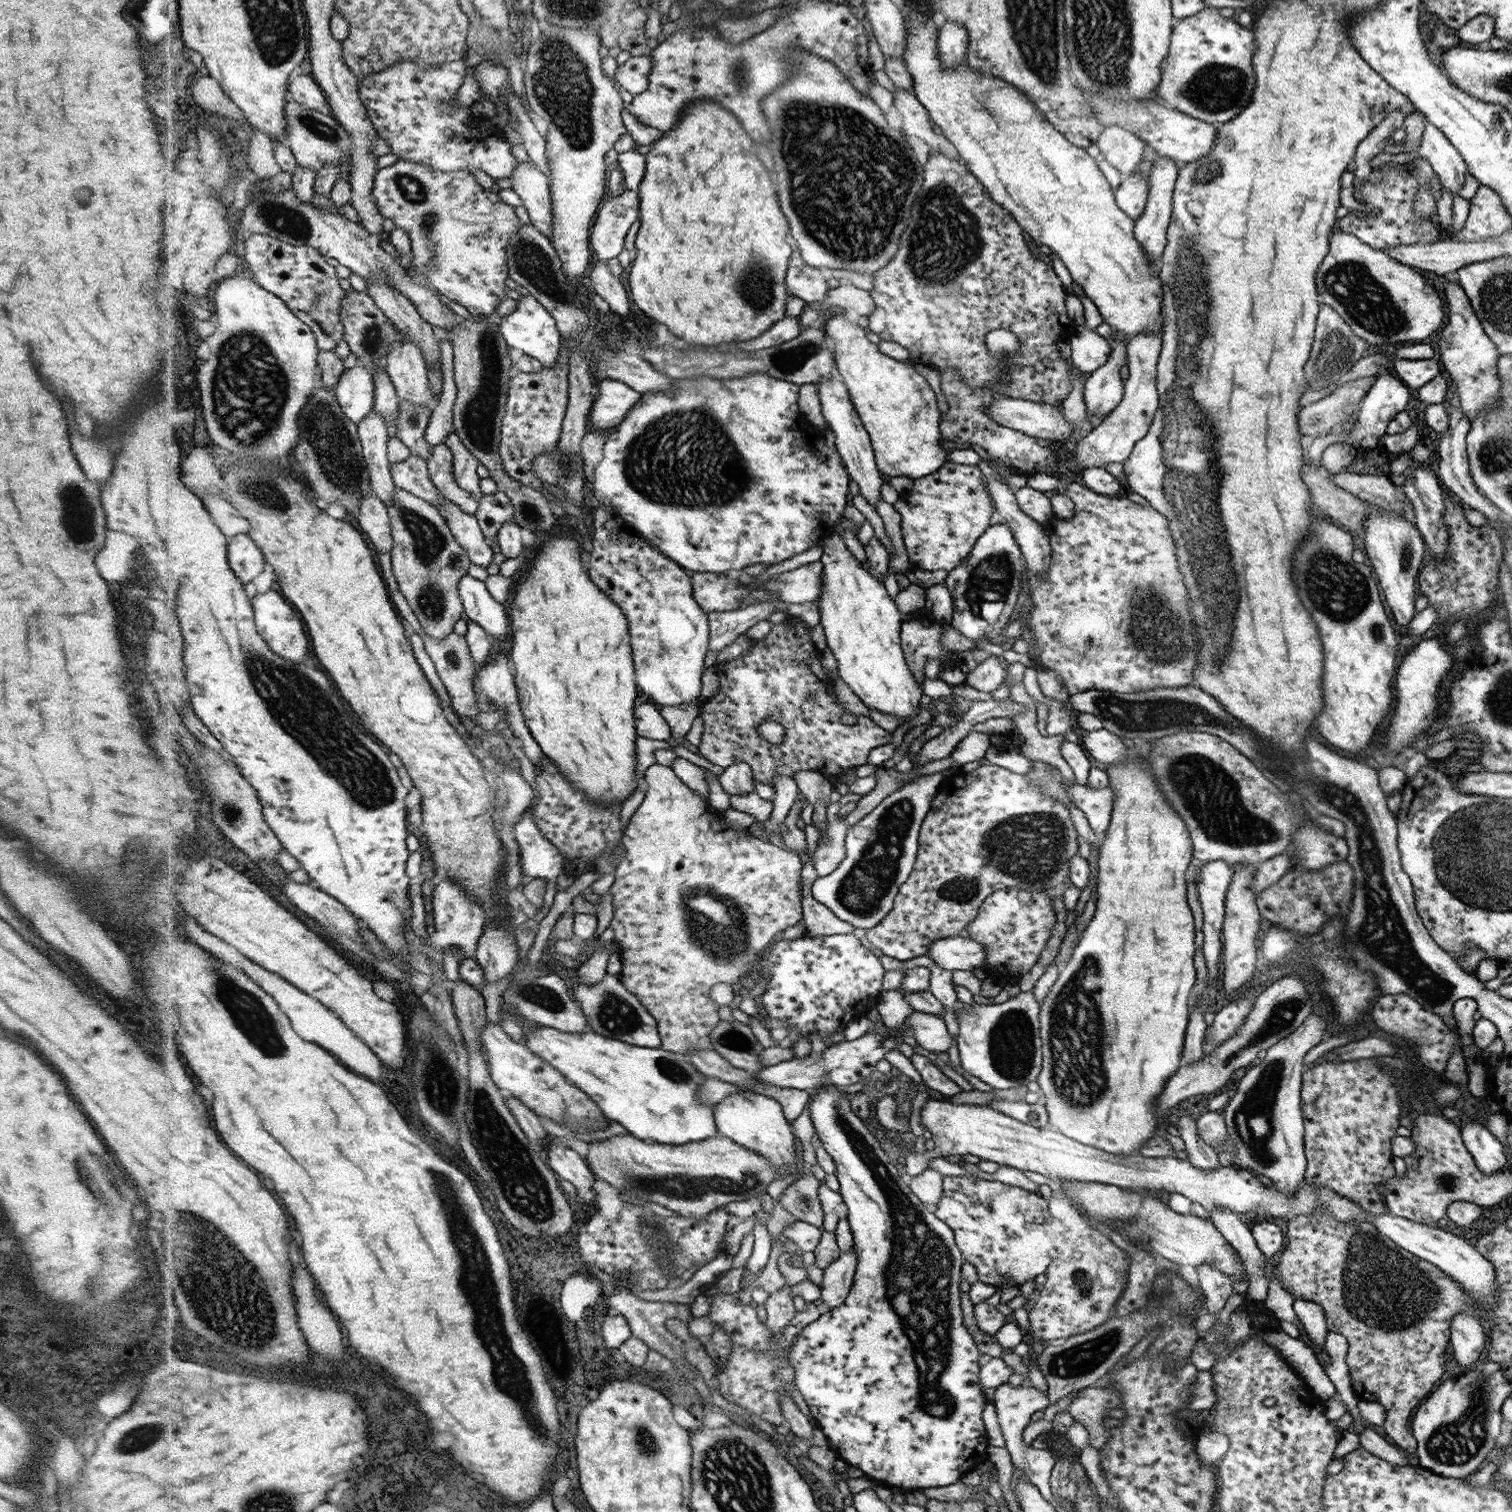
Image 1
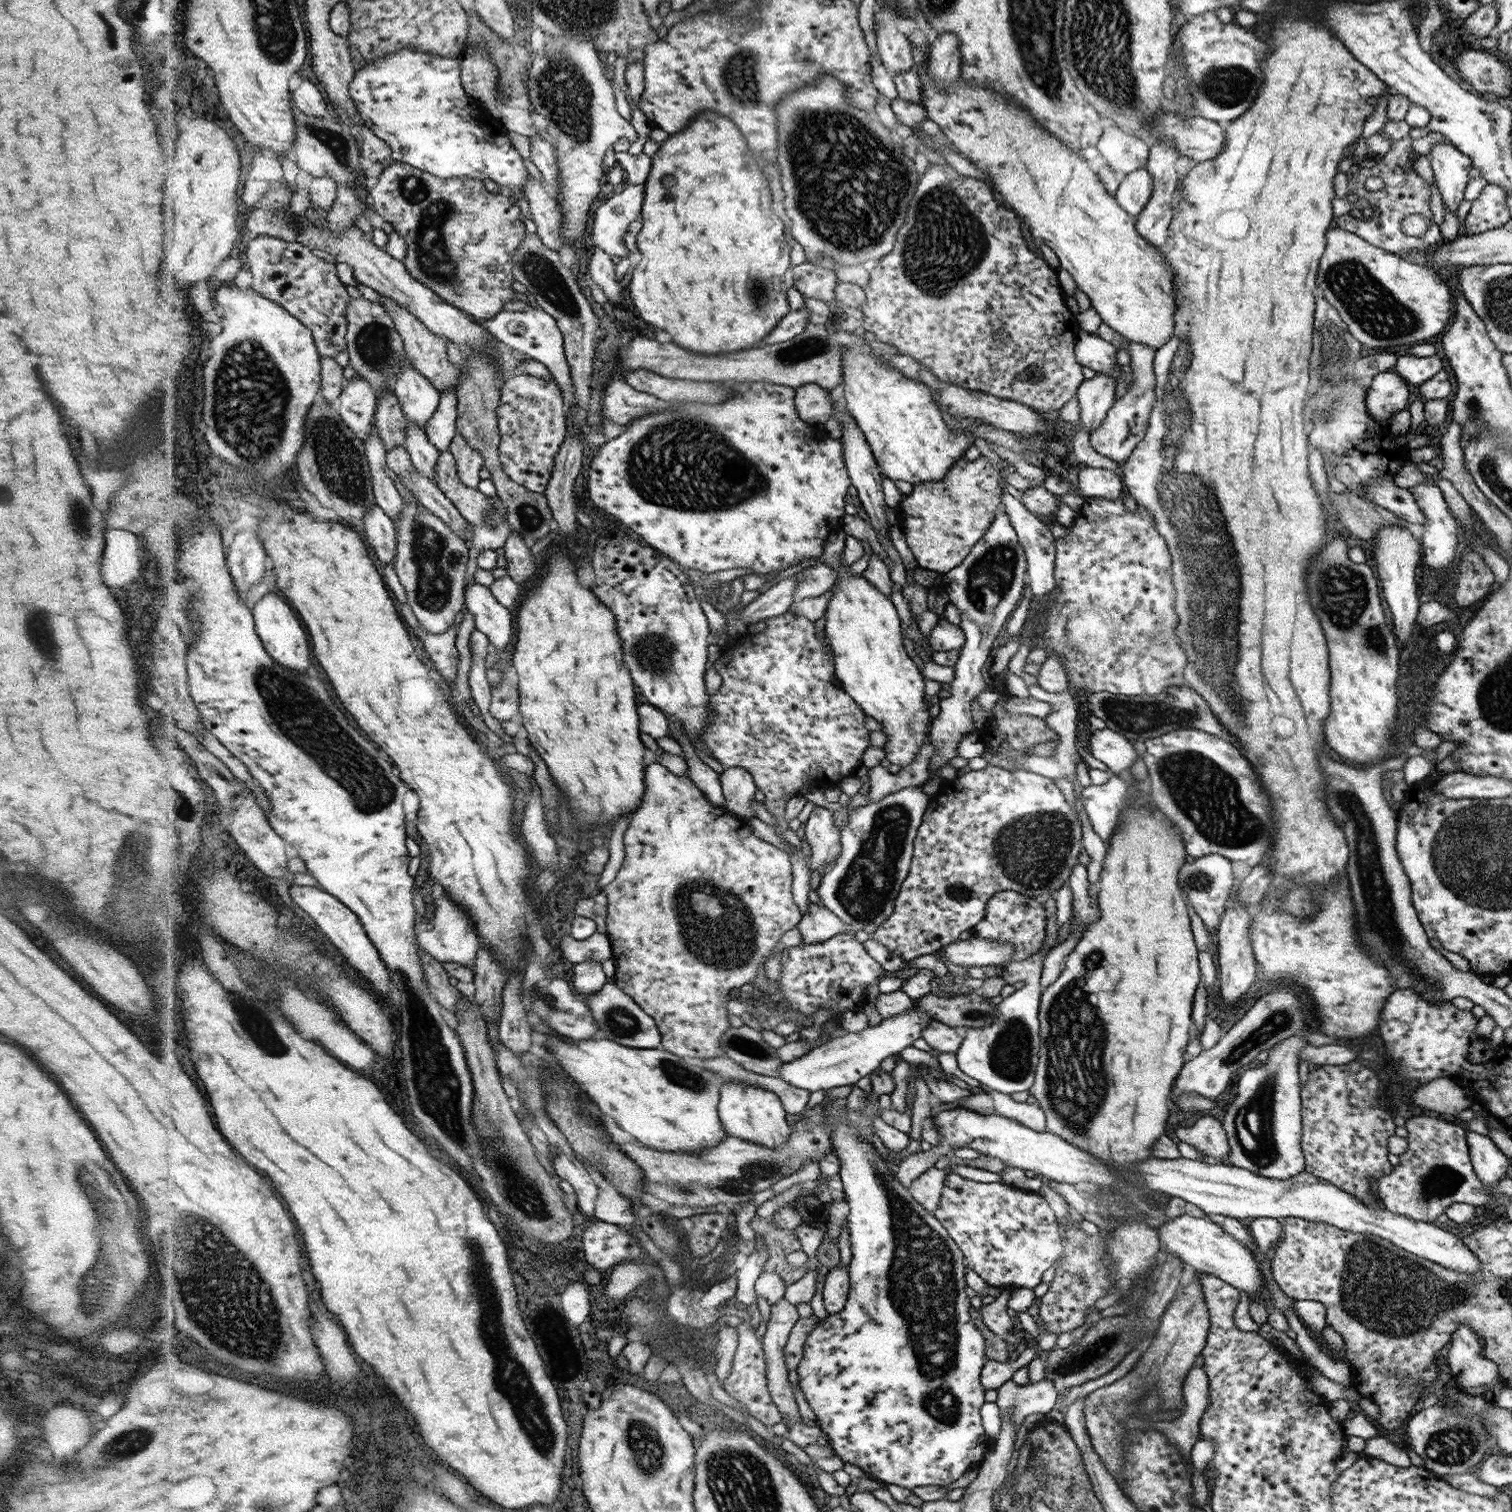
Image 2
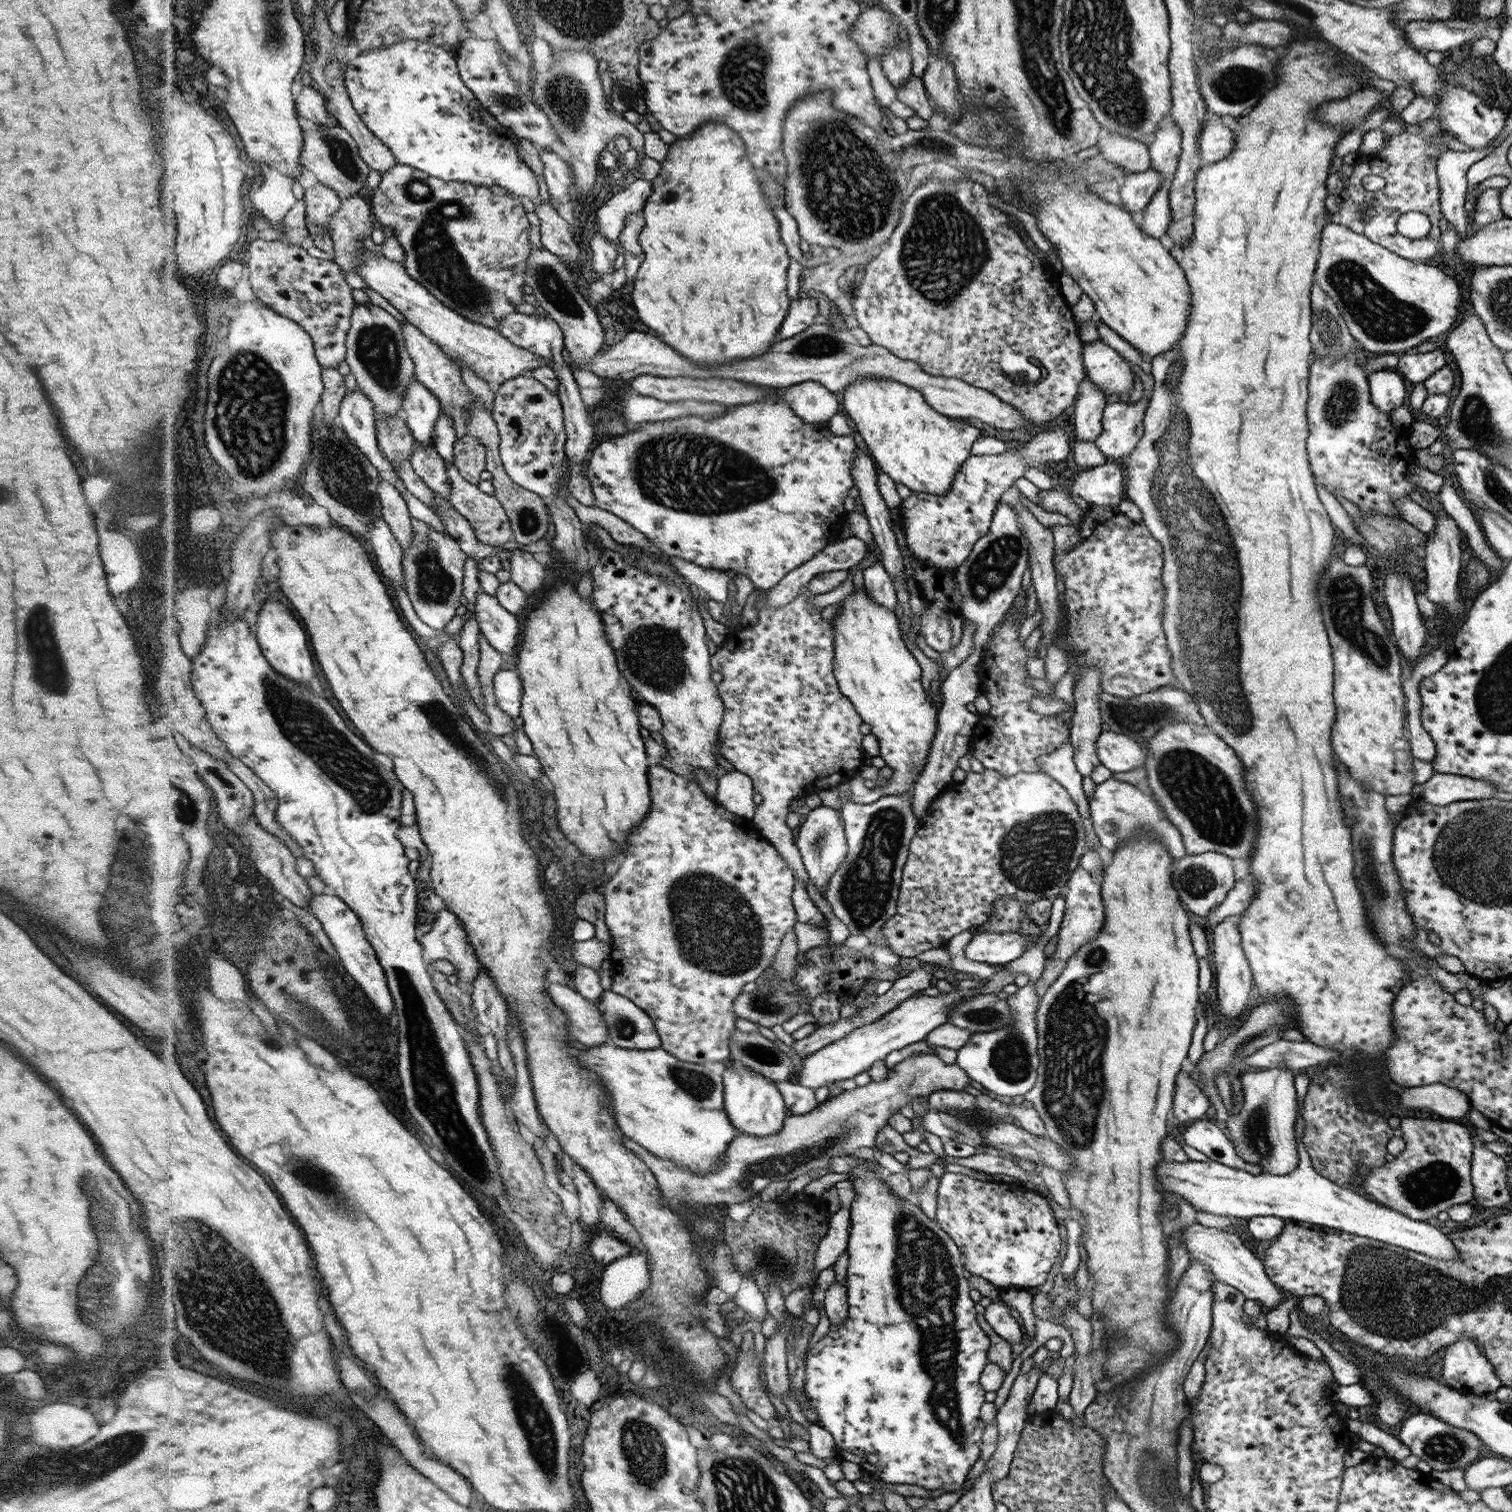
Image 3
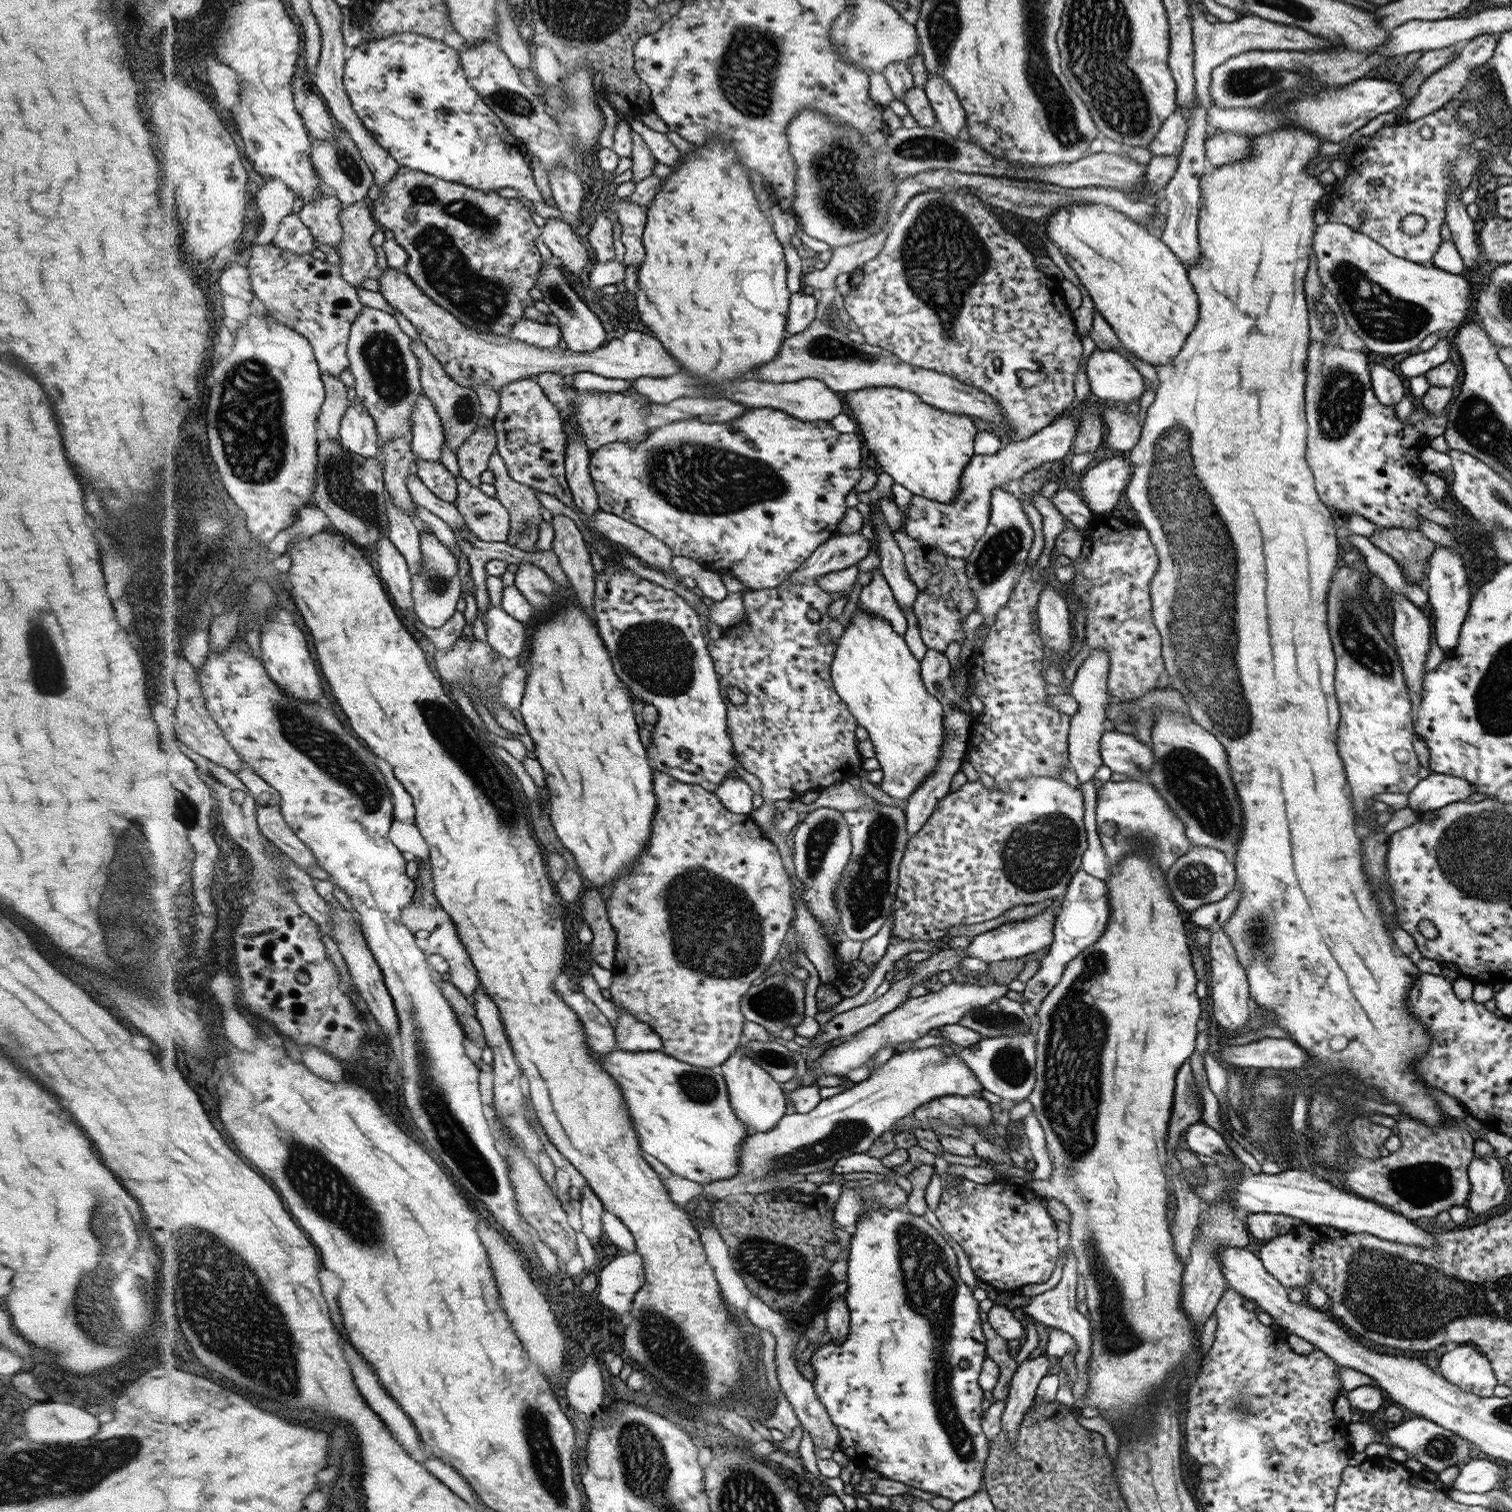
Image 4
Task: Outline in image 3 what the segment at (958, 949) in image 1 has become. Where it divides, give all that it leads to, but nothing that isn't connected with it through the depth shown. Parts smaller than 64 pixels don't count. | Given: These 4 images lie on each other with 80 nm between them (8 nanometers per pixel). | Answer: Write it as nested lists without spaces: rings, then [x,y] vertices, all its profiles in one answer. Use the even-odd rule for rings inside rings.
[[[1043,929],[1042,935],[1040,935],[1040,937],[1030,937],[1030,935],[1026,935],[1026,937],[1024,937],[1024,935],[1020,935],[1020,933],[988,933],[988,932],[980,933],[980,934],[975,935],[969,944],[966,944],[966,947],[964,948],[963,953],[964,953],[964,956],[966,956],[966,958],[968,958],[968,960],[974,960],[974,962],[986,962],[986,964],[994,964],[994,965],[996,965],[996,964],[1007,965],[1009,962],[1016,961],[1017,959],[1022,957],[1023,954],[1026,953],[1028,949],[1031,949],[1034,945],[1039,945],[1040,938],[1043,936],[1043,934],[1044,934],[1044,929]]]

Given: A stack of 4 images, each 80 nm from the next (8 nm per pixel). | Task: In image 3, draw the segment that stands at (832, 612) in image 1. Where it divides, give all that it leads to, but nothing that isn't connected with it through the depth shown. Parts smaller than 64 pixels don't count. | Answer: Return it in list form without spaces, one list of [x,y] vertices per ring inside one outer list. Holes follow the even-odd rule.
[[[864,586],[854,589],[839,604],[837,616],[831,625],[835,631],[834,674],[839,690],[859,711],[864,724],[870,726],[879,741],[880,758],[894,770],[884,786],[871,790],[864,785],[864,778],[852,778],[851,794],[855,804],[872,804],[882,796],[898,796],[912,791],[916,778],[930,761],[930,750],[939,732],[938,708],[928,702],[920,682],[920,666],[904,646],[898,632],[898,617],[892,609],[877,603]]]

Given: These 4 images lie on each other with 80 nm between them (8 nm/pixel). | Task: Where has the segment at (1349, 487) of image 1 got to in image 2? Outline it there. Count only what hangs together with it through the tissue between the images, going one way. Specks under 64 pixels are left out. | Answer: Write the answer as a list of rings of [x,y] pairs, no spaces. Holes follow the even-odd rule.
[[[1372,481],[1363,488],[1365,498],[1378,506],[1393,512],[1401,520],[1412,524],[1424,524],[1425,518],[1420,507],[1413,500],[1409,488],[1397,487],[1394,481]]]

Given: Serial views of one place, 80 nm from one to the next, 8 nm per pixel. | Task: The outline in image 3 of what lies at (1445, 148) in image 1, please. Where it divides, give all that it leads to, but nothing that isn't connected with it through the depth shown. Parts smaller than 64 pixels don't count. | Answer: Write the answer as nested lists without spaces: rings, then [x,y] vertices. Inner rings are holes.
[[[1493,144],[1482,150],[1462,152],[1446,149],[1437,158],[1436,173],[1440,183],[1442,215],[1453,224],[1453,229],[1458,233],[1458,240],[1468,238],[1468,228],[1472,223],[1472,216],[1469,216],[1465,210],[1468,189],[1466,173],[1472,164],[1488,156],[1492,148]]]

